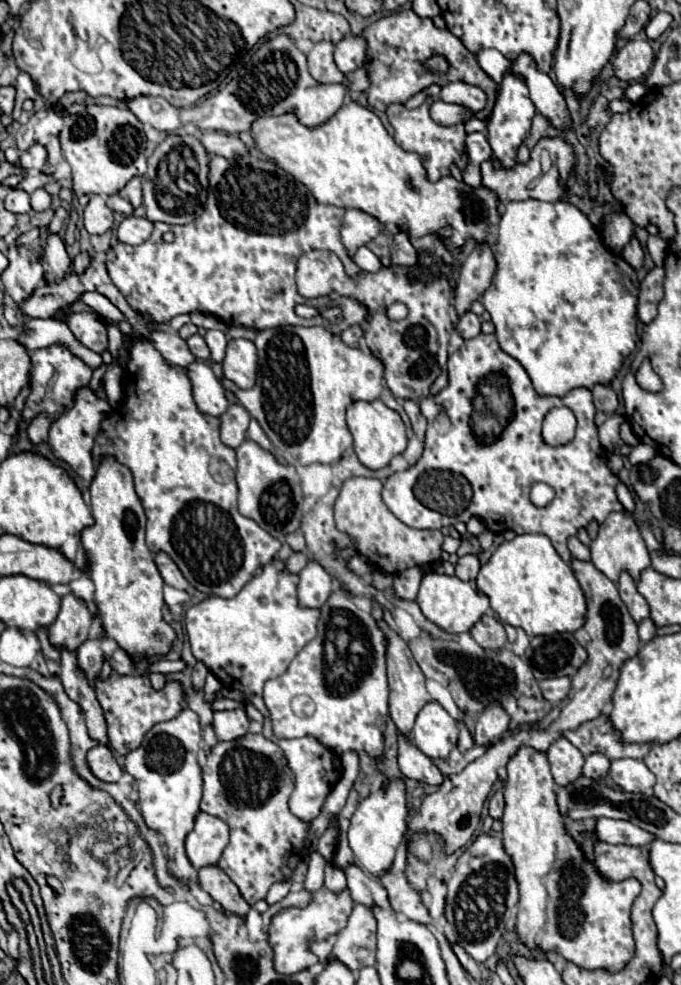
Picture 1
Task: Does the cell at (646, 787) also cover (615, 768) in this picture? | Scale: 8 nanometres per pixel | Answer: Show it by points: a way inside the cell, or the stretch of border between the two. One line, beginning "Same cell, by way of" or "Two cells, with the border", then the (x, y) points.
Same cell, by way of (640, 772)

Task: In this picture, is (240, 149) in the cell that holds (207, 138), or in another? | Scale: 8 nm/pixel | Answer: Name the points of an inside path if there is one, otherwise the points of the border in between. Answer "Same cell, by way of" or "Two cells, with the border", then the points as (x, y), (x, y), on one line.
Same cell, by way of (224, 140)

